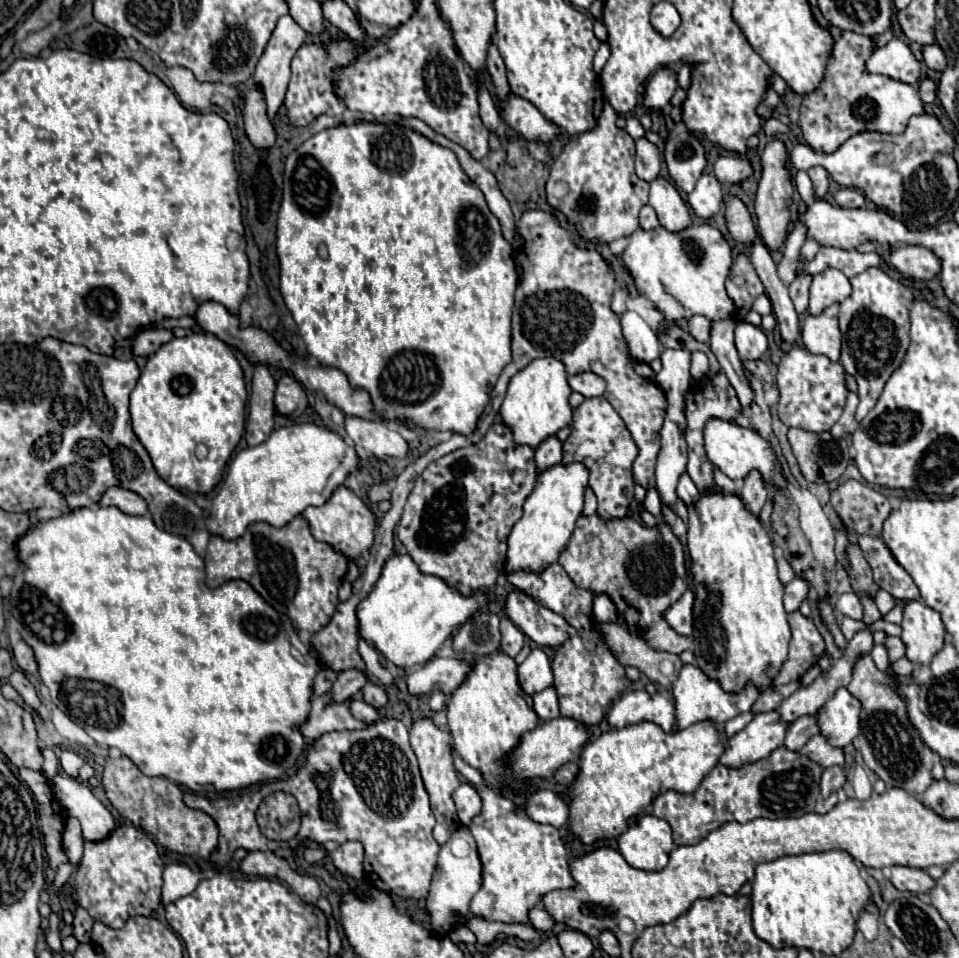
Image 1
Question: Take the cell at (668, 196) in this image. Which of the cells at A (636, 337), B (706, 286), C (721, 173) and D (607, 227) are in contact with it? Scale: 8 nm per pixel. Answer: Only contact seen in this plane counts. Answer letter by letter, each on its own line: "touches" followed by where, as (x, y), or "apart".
A: apart
B: touches (677, 232)
C: apart
D: touches (648, 193)

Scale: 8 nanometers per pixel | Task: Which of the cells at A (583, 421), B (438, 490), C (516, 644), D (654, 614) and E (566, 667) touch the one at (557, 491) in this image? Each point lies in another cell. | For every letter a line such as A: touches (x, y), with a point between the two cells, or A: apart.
A: touches (581, 465)
B: touches (516, 522)
C: apart
D: touches (570, 538)
E: touches (533, 572)

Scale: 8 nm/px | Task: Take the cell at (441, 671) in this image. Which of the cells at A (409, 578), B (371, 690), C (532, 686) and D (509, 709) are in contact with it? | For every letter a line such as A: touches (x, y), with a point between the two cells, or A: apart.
A: touches (421, 664)
B: apart
C: apart
D: touches (464, 677)

